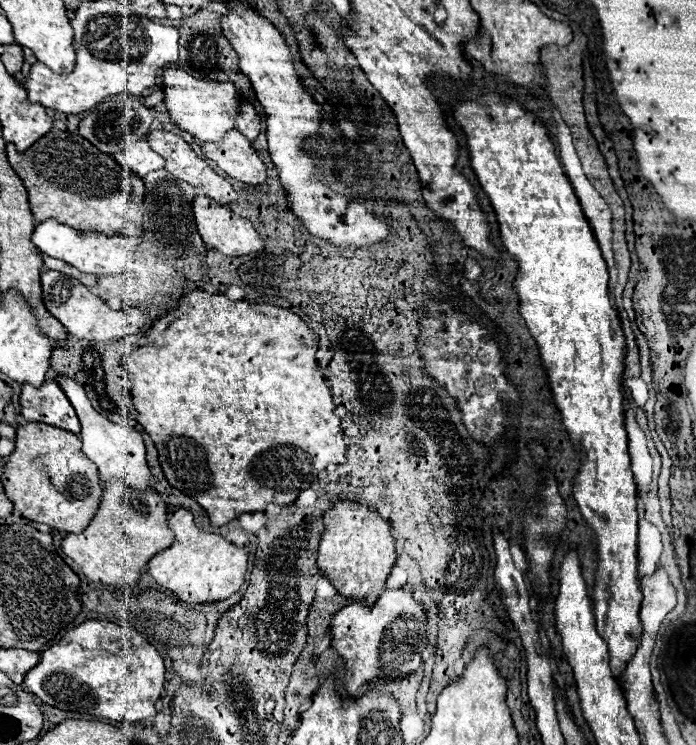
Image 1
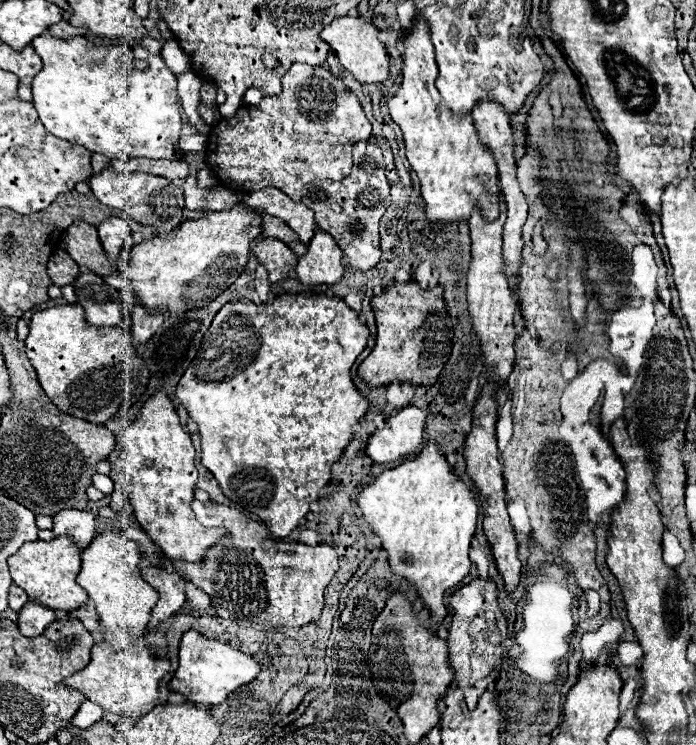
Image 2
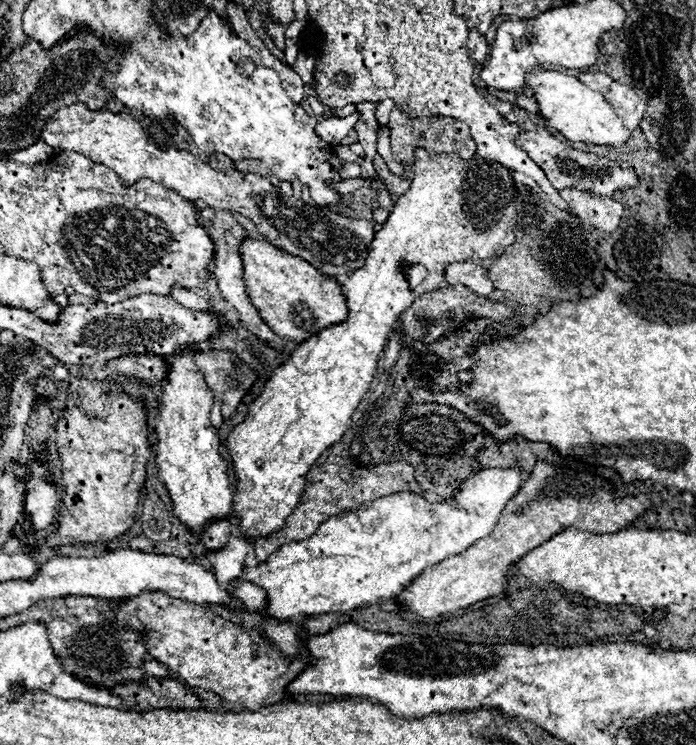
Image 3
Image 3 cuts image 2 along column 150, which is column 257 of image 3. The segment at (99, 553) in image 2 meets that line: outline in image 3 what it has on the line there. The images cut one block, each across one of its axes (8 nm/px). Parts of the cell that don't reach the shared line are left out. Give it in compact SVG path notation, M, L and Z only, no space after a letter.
M246 582L242 584L240 588L232 588L230 586L230 592L234 592L238 596L238 600L242 600L242 604L248 608L248 612L260 612L264 606L266 606L266 594L262 588Z

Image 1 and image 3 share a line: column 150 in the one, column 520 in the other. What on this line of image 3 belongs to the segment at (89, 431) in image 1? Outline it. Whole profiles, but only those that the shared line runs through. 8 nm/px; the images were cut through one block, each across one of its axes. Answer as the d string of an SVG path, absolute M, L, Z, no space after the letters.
M488 468L478 472L474 478L468 478L450 504L432 504L422 496L402 492L366 502L350 510L342 510L336 516L328 518L324 524L320 524L318 532L308 540L284 544L258 568L244 568L240 578L236 578L232 586L240 586L242 582L252 582L260 586L268 596L264 614L278 620L348 612L352 608L370 606L380 598L394 598L408 584L412 584L428 566L434 566L458 552L464 552L470 544L474 544L482 536L488 536L494 530L494 524L498 522L506 502L520 490L520 486L520 470Z

